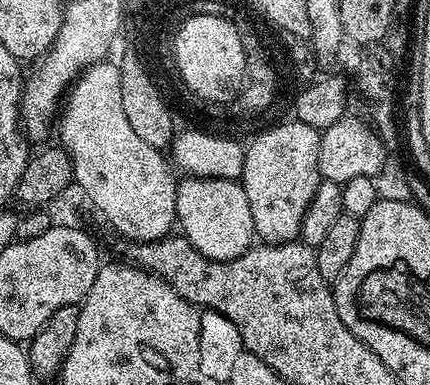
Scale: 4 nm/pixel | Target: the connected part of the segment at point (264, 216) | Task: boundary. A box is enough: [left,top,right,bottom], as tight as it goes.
[239,118,322,244]

